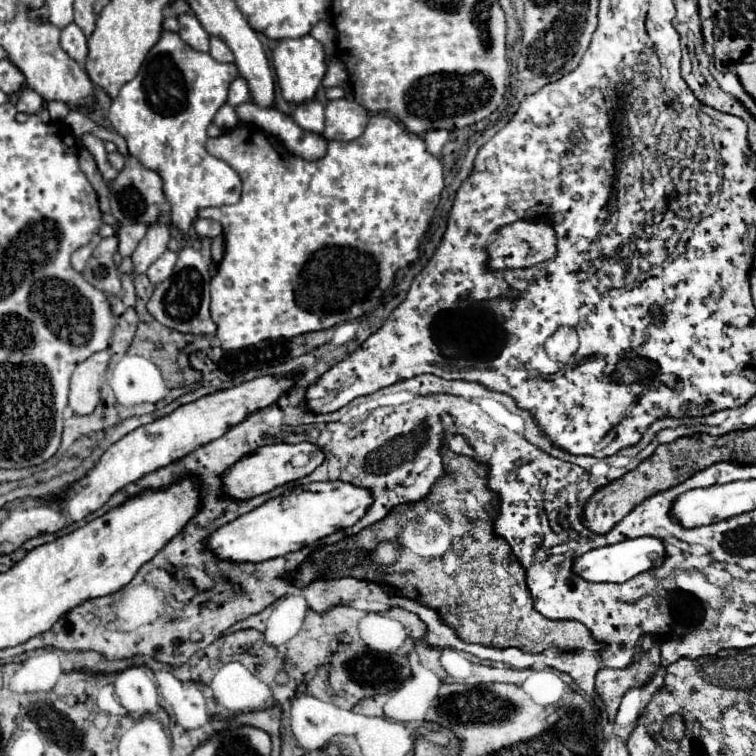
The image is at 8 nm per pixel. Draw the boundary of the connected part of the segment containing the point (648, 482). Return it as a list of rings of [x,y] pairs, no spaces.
[[[699,433],[699,435],[693,435],[693,437],[679,437],[673,443],[663,443],[655,449],[655,453],[649,459],[641,461],[637,469],[633,469],[627,475],[611,481],[609,485],[605,485],[601,489],[601,499],[597,501],[597,505],[593,509],[593,519],[585,519],[581,515],[581,521],[589,531],[593,531],[597,535],[609,533],[629,511],[633,511],[637,505],[641,505],[647,497],[683,483],[693,473],[709,467],[713,463],[731,461],[733,459],[731,453],[733,451],[723,445],[721,437],[711,437],[707,433]]]

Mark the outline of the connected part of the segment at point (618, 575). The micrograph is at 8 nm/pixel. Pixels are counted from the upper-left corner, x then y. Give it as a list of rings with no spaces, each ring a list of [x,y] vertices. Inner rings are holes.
[[[637,537],[637,539],[625,539],[621,543],[597,547],[583,555],[577,555],[573,559],[571,571],[591,583],[625,583],[637,573],[643,573],[643,571],[649,571],[651,567],[661,565],[663,559],[665,559],[665,547],[661,545],[661,539]]]

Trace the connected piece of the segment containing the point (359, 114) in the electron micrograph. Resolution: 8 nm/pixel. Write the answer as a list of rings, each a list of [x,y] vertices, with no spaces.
[[[351,99],[329,101],[325,107],[325,139],[351,141],[357,139],[369,121],[369,113]]]

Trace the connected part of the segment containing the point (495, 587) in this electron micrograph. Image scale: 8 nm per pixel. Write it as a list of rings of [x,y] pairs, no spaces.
[[[445,445],[441,447],[441,457],[443,457],[445,475],[433,483],[429,495],[417,503],[407,503],[391,509],[389,515],[381,519],[381,531],[383,531],[383,541],[395,539],[397,533],[401,533],[401,525],[405,525],[405,517],[417,517],[417,513],[425,513],[425,509],[433,509],[433,513],[441,513],[441,517],[449,521],[449,533],[453,533],[453,553],[449,553],[449,557],[453,557],[453,561],[445,557],[445,561],[421,561],[421,565],[417,565],[417,561],[395,561],[389,567],[377,565],[377,573],[371,573],[371,579],[365,577],[363,581],[389,585],[395,589],[397,595],[417,599],[425,607],[439,611],[441,621],[449,625],[465,643],[479,643],[479,645],[497,647],[497,649],[517,647],[525,653],[541,653],[553,647],[563,651],[595,651],[597,645],[593,645],[593,637],[589,637],[589,629],[585,629],[581,623],[549,621],[547,617],[541,617],[541,613],[533,609],[533,599],[529,597],[529,589],[525,585],[525,569],[521,569],[519,561],[511,555],[507,541],[495,537],[493,533],[493,517],[497,515],[499,501],[497,501],[497,495],[491,493],[485,485],[487,467],[477,463],[471,457],[455,455]]]

